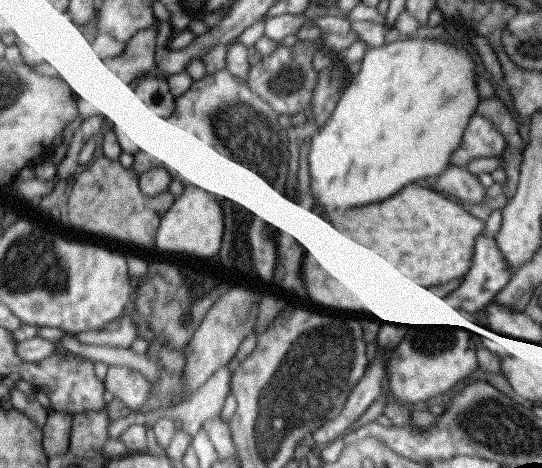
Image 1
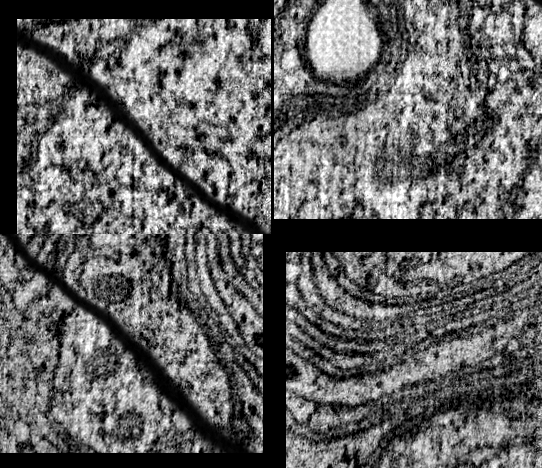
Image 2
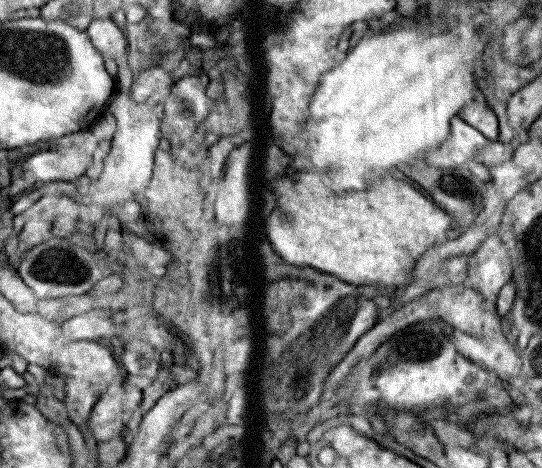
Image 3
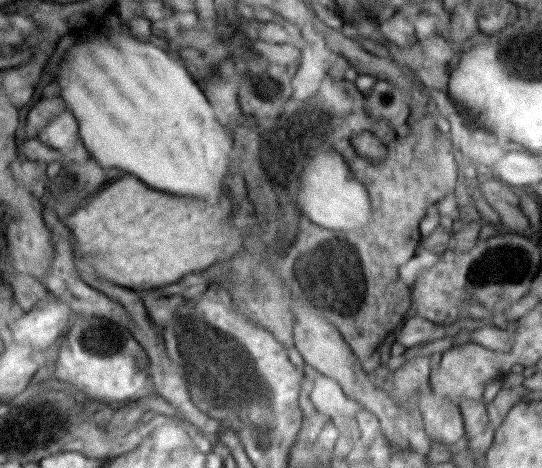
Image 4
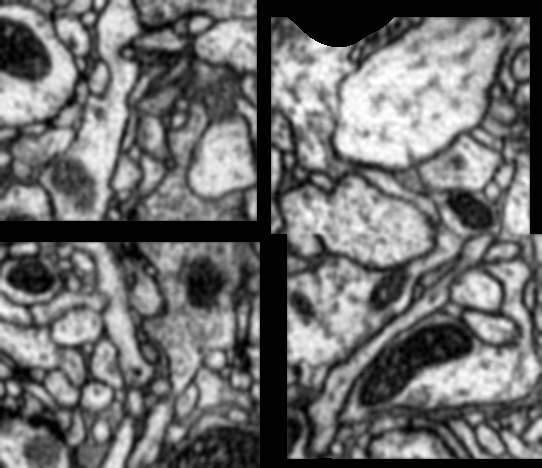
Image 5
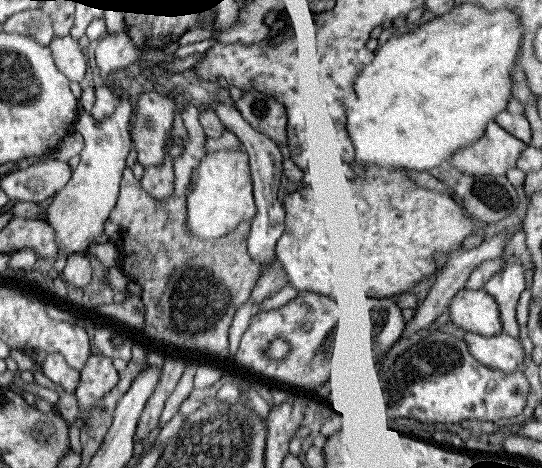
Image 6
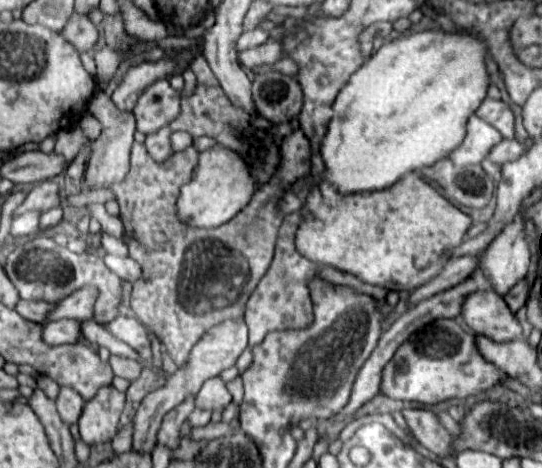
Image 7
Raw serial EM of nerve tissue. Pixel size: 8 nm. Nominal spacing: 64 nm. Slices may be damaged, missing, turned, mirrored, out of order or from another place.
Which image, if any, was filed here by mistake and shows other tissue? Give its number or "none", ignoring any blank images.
2

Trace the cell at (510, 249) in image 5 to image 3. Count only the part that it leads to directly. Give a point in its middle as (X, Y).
(454, 273)

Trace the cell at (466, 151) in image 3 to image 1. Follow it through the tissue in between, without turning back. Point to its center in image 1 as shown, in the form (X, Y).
(480, 139)

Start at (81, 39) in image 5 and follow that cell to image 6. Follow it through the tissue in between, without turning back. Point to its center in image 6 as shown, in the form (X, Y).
(69, 59)

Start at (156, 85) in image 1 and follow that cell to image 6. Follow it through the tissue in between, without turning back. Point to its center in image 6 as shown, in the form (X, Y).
(151, 120)

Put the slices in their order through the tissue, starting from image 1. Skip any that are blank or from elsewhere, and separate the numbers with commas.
1, 4, 7, 3, 6, 5

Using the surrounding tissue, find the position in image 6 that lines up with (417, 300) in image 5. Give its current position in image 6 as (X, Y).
(409, 320)

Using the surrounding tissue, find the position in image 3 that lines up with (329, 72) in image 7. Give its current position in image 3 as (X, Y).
(302, 73)

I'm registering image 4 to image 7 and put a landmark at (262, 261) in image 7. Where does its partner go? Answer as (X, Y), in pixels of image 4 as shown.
(279, 261)

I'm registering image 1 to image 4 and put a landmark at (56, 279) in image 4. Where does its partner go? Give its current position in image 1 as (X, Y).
(491, 281)

